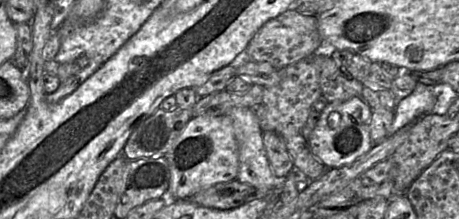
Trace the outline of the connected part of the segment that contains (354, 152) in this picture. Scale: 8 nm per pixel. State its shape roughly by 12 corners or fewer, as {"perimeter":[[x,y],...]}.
{"perimeter":[[362,97],[328,102],[308,138],[328,169],[374,145]]}

